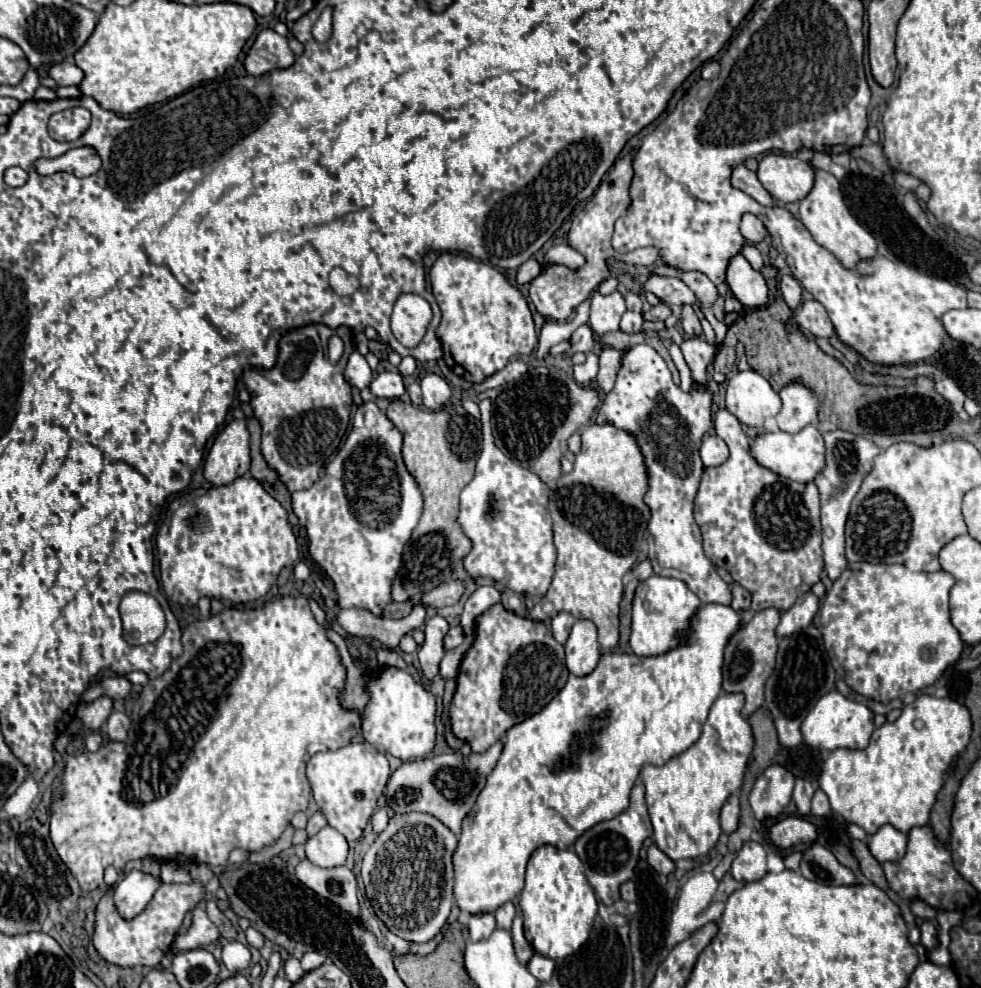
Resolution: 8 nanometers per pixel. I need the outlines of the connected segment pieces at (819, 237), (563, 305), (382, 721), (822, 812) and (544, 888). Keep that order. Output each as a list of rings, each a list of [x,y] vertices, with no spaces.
[[[816,169],[814,187],[800,201],[800,221],[810,231],[812,239],[818,245],[826,247],[850,271],[854,271],[858,267],[858,261],[874,259],[878,255],[878,241],[850,215],[848,207],[844,205],[842,193],[840,193],[840,183],[828,171]]]
[[[632,149],[628,155],[620,157],[614,167],[604,175],[600,187],[596,189],[596,193],[592,195],[592,199],[586,203],[586,207],[580,211],[580,215],[576,217],[576,221],[572,223],[570,231],[568,231],[568,243],[570,247],[574,247],[576,251],[580,251],[586,257],[586,265],[578,271],[570,271],[566,267],[560,265],[546,265],[542,269],[542,273],[530,283],[530,299],[536,307],[536,311],[546,319],[546,321],[566,321],[570,317],[570,313],[590,297],[590,293],[608,277],[610,269],[606,265],[606,259],[614,257],[618,261],[624,261],[628,265],[636,265],[636,267],[650,267],[656,263],[656,259],[660,257],[660,251],[656,247],[648,247],[648,249],[640,249],[640,251],[632,251],[626,255],[618,255],[612,247],[610,247],[610,237],[614,231],[614,223],[618,217],[626,215],[626,211],[630,209],[630,183],[634,179],[634,155],[638,149]]]
[[[398,667],[380,671],[376,681],[368,685],[368,691],[370,701],[364,709],[362,737],[402,761],[428,757],[436,745],[436,697],[424,685],[416,683],[408,671]]]
[[[820,789],[816,791],[816,795],[814,795],[814,799],[812,799],[812,809],[810,809],[810,813],[816,815],[816,817],[826,817],[826,815],[830,815],[828,799],[826,799],[826,795],[824,795]]]
[[[552,845],[538,847],[528,861],[526,885],[520,893],[520,909],[526,939],[536,953],[550,959],[564,959],[578,951],[578,947],[586,943],[598,911],[596,893],[586,879],[578,855],[570,849],[560,851]]]

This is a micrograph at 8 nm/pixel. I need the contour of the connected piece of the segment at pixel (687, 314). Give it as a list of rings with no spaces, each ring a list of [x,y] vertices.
[[[686,305],[684,309],[682,309],[682,327],[684,327],[684,331],[686,331],[686,335],[688,337],[696,337],[696,335],[700,335],[702,333],[702,327],[700,327],[700,319],[696,317],[696,313],[694,313],[694,309],[690,307],[690,305]]]

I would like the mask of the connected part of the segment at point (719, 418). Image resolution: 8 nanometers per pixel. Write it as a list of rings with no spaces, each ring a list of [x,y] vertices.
[[[720,409],[714,415],[714,427],[718,437],[728,439],[730,457],[726,463],[718,467],[706,467],[700,489],[696,495],[694,505],[694,519],[704,537],[704,553],[706,557],[720,569],[726,569],[736,583],[752,595],[752,611],[764,611],[766,607],[774,607],[778,611],[786,611],[794,605],[794,601],[808,593],[814,583],[820,581],[824,561],[820,549],[820,503],[818,503],[818,489],[814,483],[798,483],[798,481],[784,481],[776,473],[760,467],[750,451],[750,439],[742,431],[740,421],[728,411]]]

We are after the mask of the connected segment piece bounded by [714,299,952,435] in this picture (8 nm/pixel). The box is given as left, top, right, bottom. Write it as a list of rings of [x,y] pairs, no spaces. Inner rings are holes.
[[[778,299],[774,305],[746,311],[738,319],[714,359],[714,371],[728,375],[736,365],[736,343],[742,341],[748,357],[748,365],[770,381],[772,389],[779,392],[790,383],[802,383],[810,387],[818,399],[820,433],[844,429],[854,435],[896,435],[896,433],[930,433],[940,431],[952,419],[952,405],[934,389],[934,381],[928,377],[916,377],[908,387],[890,385],[864,385],[858,383],[850,371],[834,357],[826,355],[816,341],[808,339],[800,329],[792,333],[786,331],[786,321],[790,313],[786,303]]]

